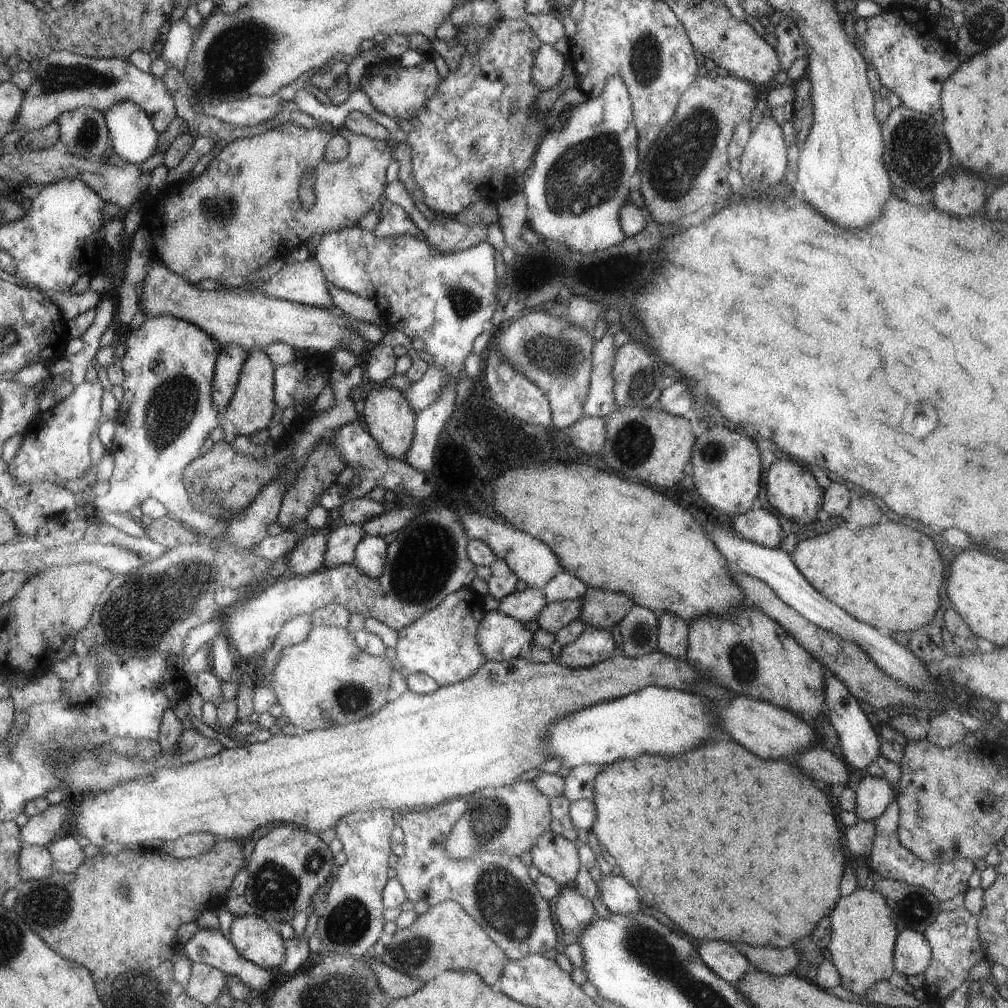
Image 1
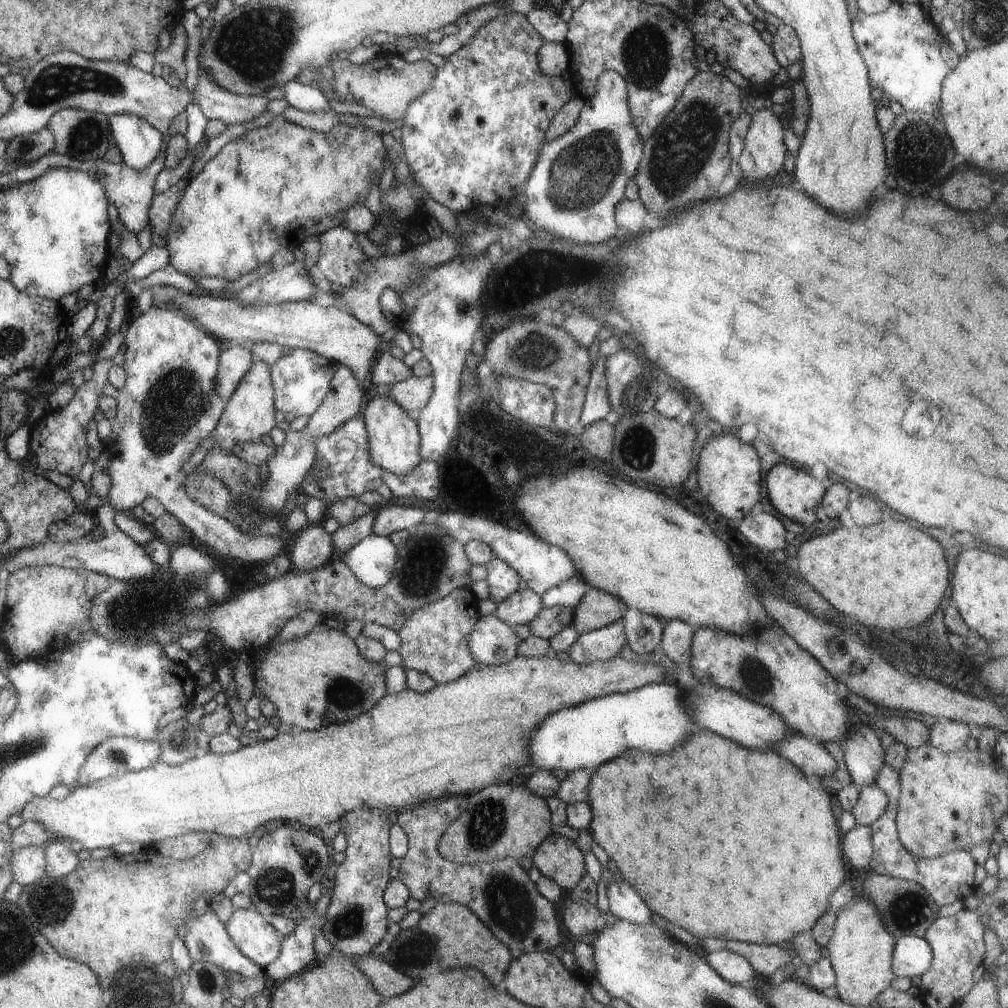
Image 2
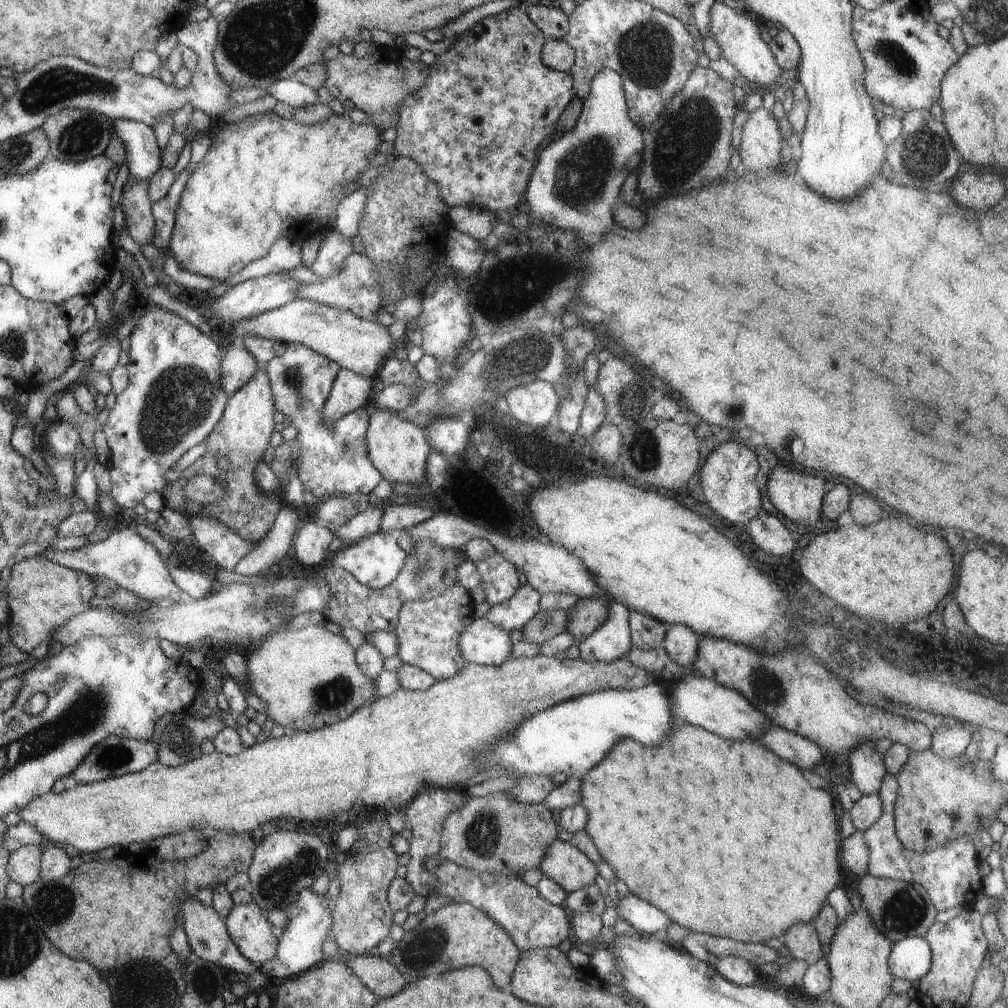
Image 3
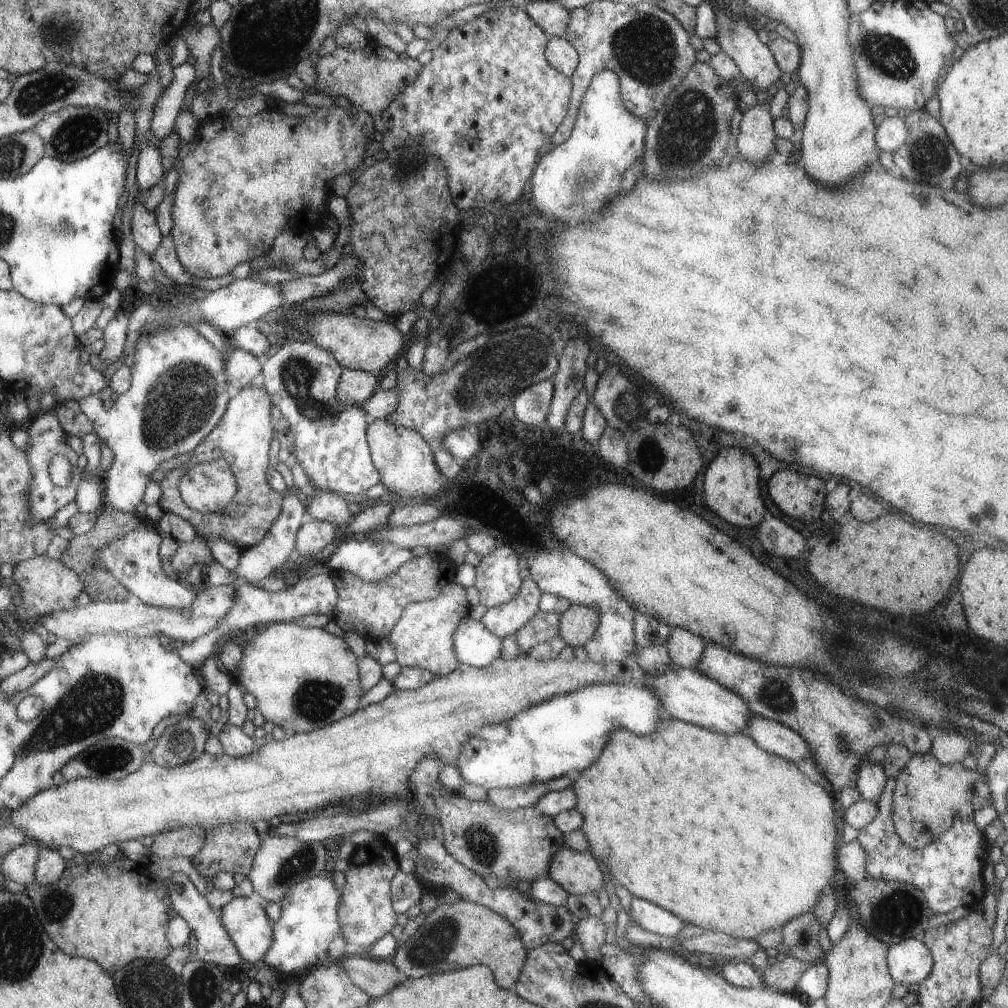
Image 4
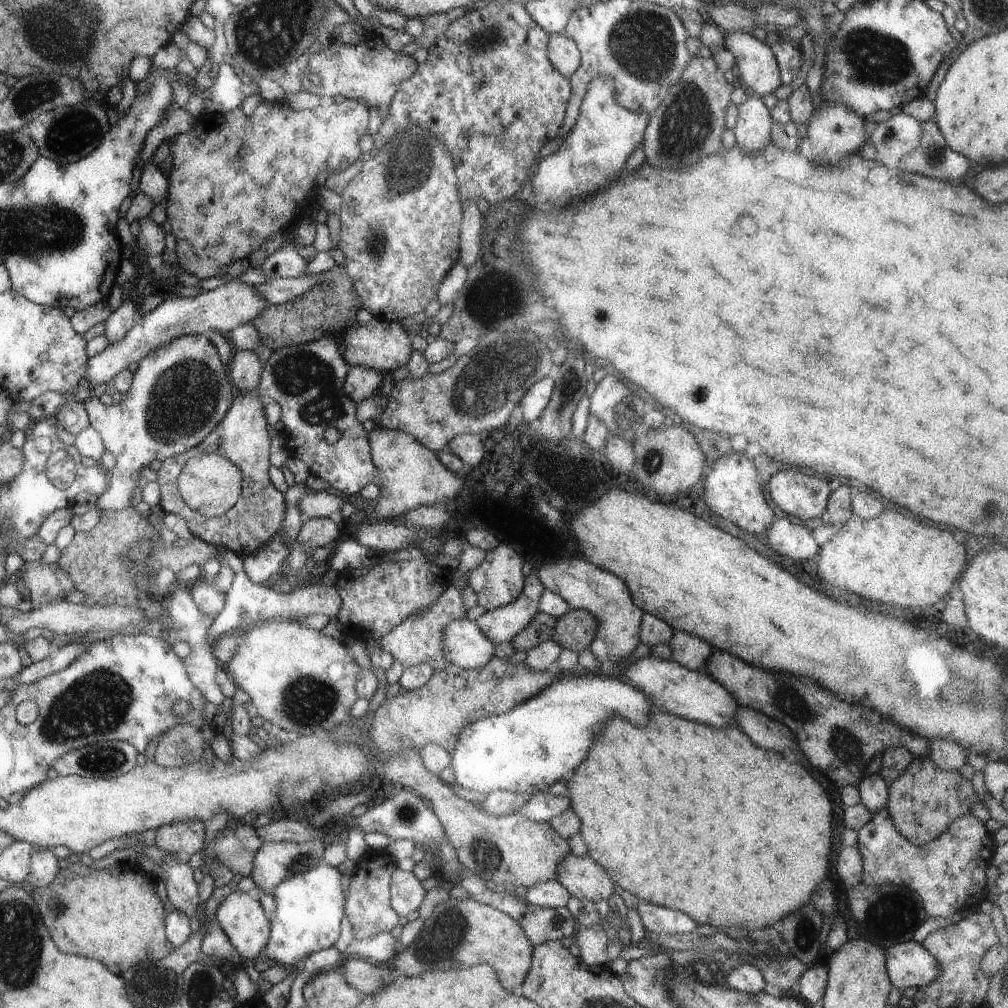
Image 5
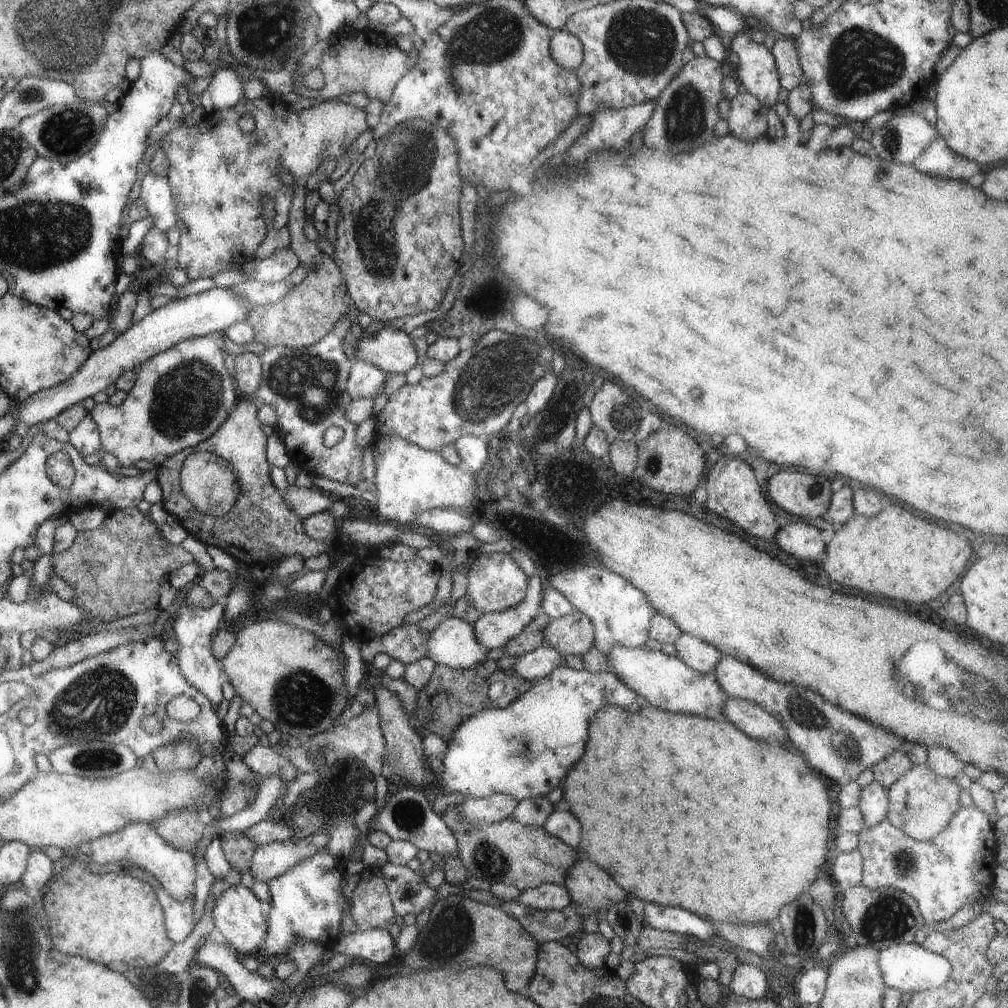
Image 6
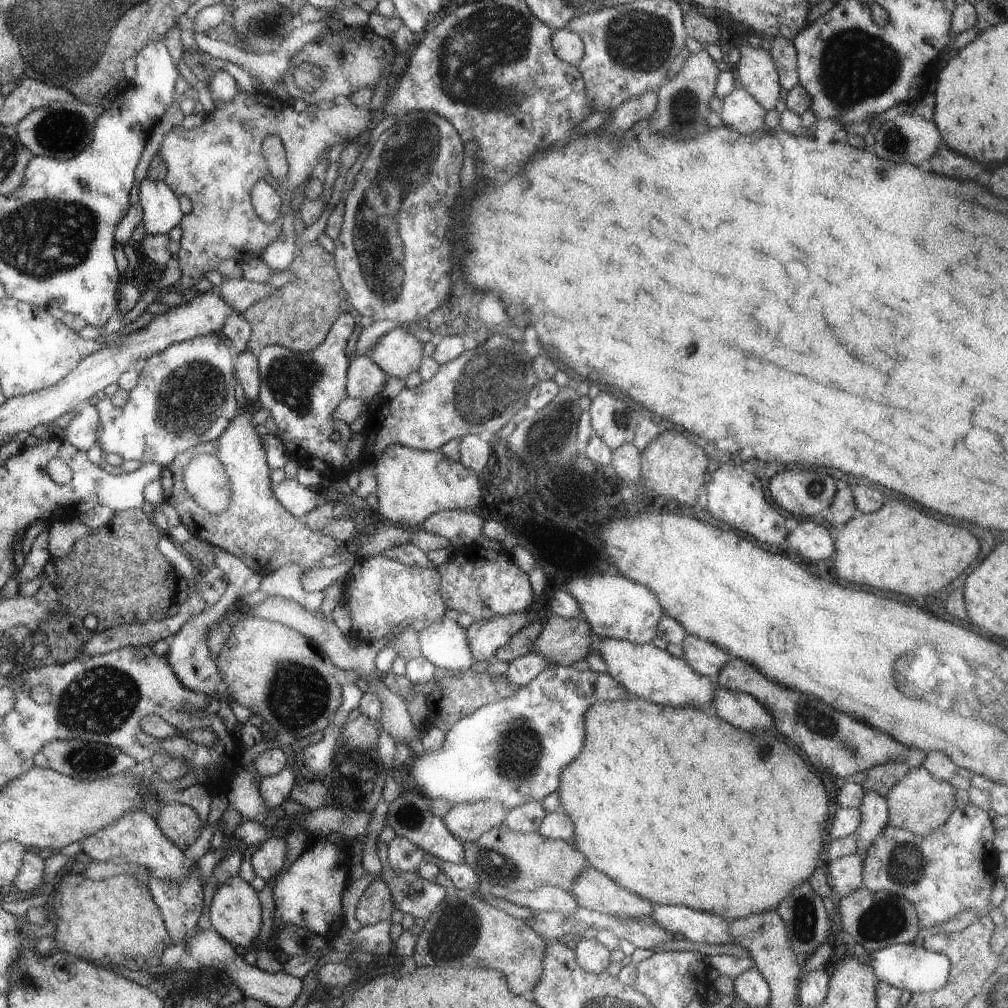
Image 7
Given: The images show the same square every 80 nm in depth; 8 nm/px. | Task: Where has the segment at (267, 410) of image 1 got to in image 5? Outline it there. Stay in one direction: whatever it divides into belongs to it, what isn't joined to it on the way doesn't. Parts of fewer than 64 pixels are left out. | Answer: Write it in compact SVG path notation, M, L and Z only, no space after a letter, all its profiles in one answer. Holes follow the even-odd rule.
M247 392L245 394L234 393L231 406L215 429L195 447L161 461L161 466L157 470L156 484L159 486L160 492L158 505L161 507L161 511L179 516L179 519L187 524L192 537L199 538L220 549L235 552L241 558L249 556L251 552L255 552L257 548L267 544L277 534L283 518L290 513L289 508L285 505L285 494L275 490L268 476L270 438L267 433L268 425L264 416L264 405L262 398L253 398ZM197 454L219 455L235 464L241 472L242 493L235 504L219 517L207 519L199 512L190 510L178 494L177 476L181 473L185 462Z

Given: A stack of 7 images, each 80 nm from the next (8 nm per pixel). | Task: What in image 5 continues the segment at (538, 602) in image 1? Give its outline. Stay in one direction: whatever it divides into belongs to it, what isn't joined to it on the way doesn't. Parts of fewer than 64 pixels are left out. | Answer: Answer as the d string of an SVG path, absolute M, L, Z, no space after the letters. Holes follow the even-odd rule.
M531 573L525 577L521 593L515 600L503 607L486 611L474 623L494 645L509 641L521 632L538 612L538 602L543 590L537 576Z

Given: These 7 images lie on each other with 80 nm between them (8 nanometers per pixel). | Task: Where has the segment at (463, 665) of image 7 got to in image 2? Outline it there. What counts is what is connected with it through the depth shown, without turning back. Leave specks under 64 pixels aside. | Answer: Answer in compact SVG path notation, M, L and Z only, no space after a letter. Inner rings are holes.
M492 614L480 616L466 636L468 653L478 663L506 663L515 656L517 645L522 641L514 628Z

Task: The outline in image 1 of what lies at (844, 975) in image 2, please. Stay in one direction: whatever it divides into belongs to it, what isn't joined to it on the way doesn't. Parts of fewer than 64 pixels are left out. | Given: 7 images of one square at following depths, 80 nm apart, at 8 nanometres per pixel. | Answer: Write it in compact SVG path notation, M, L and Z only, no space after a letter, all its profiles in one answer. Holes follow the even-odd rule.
M871 885L856 886L847 896L839 896L828 916L829 940L826 948L831 964L840 976L840 985L850 990L854 1000L863 1000L867 988L886 981L894 973L892 956L898 930L884 896Z

